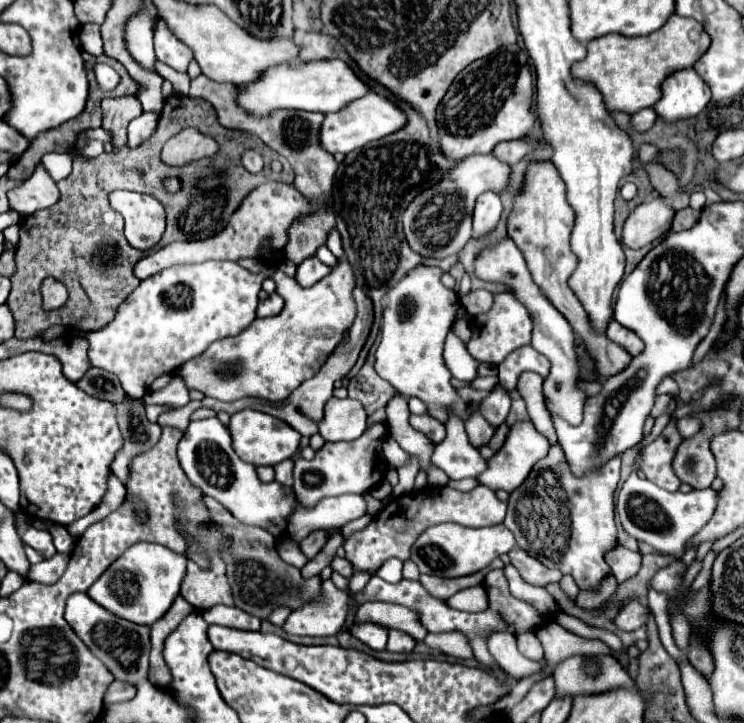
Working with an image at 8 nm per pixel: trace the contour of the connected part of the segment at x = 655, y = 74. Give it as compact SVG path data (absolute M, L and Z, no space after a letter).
M672 14L666 26L662 26L662 30L656 30L654 34L648 36L622 38L622 34L608 34L596 38L594 42L588 42L588 56L578 64L574 64L572 74L574 78L584 78L588 82L594 82L602 92L608 110L634 114L642 108L652 108L662 96L660 82L676 70L692 68L694 62L698 62L698 58L708 50L708 46L710 46L710 36L706 34L706 30L698 20Z

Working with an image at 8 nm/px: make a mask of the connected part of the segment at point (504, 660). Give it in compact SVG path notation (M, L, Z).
M510 632L492 634L488 638L488 648L492 652L492 658L504 668L504 672L516 680L538 674L546 668L546 658L528 660L526 656L522 656L516 648L516 638Z

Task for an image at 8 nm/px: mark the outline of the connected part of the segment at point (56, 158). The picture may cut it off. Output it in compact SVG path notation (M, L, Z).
M70 152L45 154L41 162L54 182L60 182L72 172L72 155Z

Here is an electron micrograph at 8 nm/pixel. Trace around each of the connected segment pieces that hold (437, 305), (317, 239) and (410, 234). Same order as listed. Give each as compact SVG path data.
M418 266L388 292L382 316L382 340L376 350L376 372L402 396L420 398L426 404L428 414L446 424L450 412L458 414L462 420L470 412L468 404L452 388L452 376L446 370L442 358L444 340L454 322L456 310L460 308L460 302L454 290L440 282L440 276L440 268Z
M332 212L314 214L310 218L304 218L304 222L294 222L292 228L288 228L284 257L299 265L306 258L316 256L316 250L326 244L326 238L332 228L334 228Z
M476 154L460 160L436 186L416 196L404 212L404 234L410 248L422 258L446 258L458 254L472 236L472 210L476 198L482 192L502 194L510 182L510 174L512 168L492 154Z

